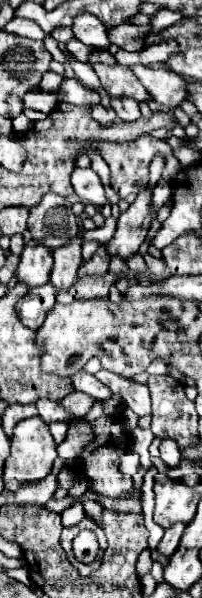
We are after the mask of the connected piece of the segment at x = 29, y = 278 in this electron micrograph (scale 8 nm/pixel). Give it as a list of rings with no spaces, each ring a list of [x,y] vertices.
[[[30,240],[24,246],[24,252],[20,256],[16,276],[18,276],[18,282],[26,284],[26,288],[36,288],[36,286],[42,286],[48,282],[50,268],[52,268],[50,250],[42,248],[42,244],[34,244],[34,240]]]

